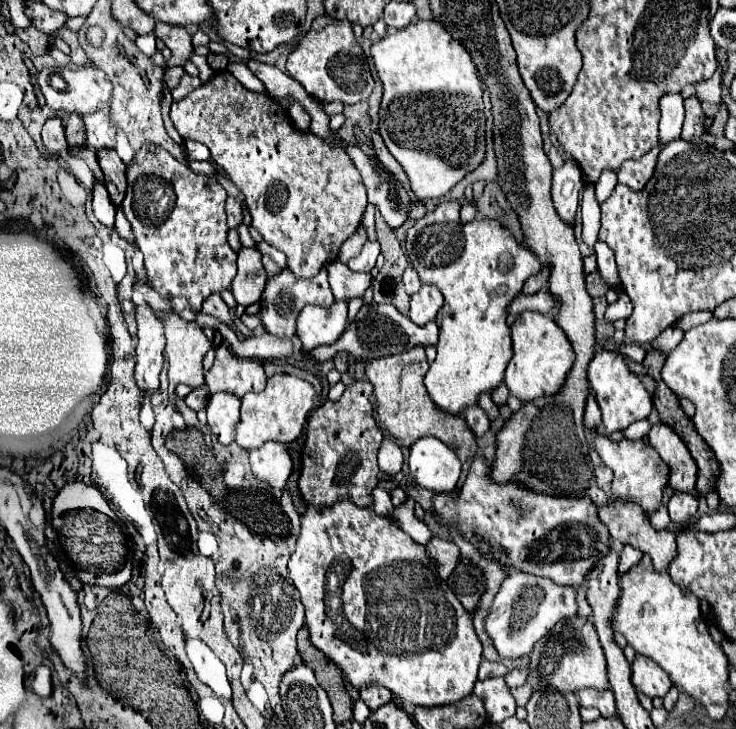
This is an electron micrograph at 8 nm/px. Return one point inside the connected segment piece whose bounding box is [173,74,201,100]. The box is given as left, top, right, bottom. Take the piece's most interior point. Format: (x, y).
(187, 84)

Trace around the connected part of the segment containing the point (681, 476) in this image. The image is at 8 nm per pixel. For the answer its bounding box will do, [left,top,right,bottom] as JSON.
[649,422,701,498]

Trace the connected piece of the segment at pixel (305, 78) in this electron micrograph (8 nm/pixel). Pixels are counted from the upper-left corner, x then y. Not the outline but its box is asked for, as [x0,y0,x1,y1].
[287,16,375,104]

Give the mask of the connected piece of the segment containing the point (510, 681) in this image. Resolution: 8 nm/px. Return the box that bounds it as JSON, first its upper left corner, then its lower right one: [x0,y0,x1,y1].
[505,668,527,688]

